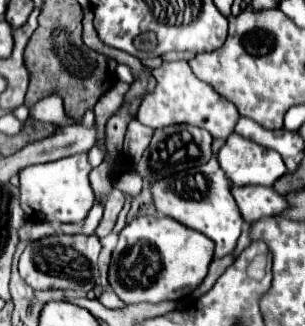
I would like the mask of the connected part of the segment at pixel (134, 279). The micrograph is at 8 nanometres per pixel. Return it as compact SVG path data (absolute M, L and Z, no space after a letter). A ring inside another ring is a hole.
M162 215L136 217L122 233L112 255L108 281L112 291L126 303L162 303L178 301L204 281L214 259L214 241L200 231L188 229L176 219Z

